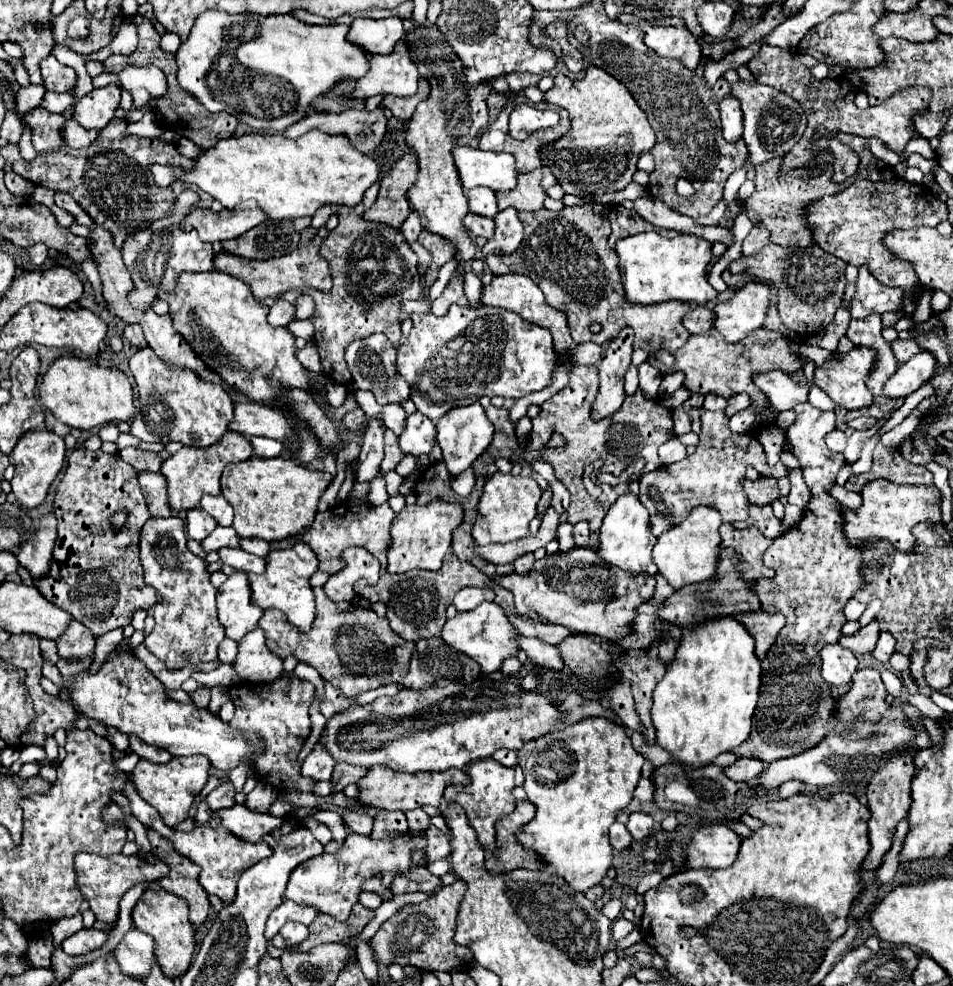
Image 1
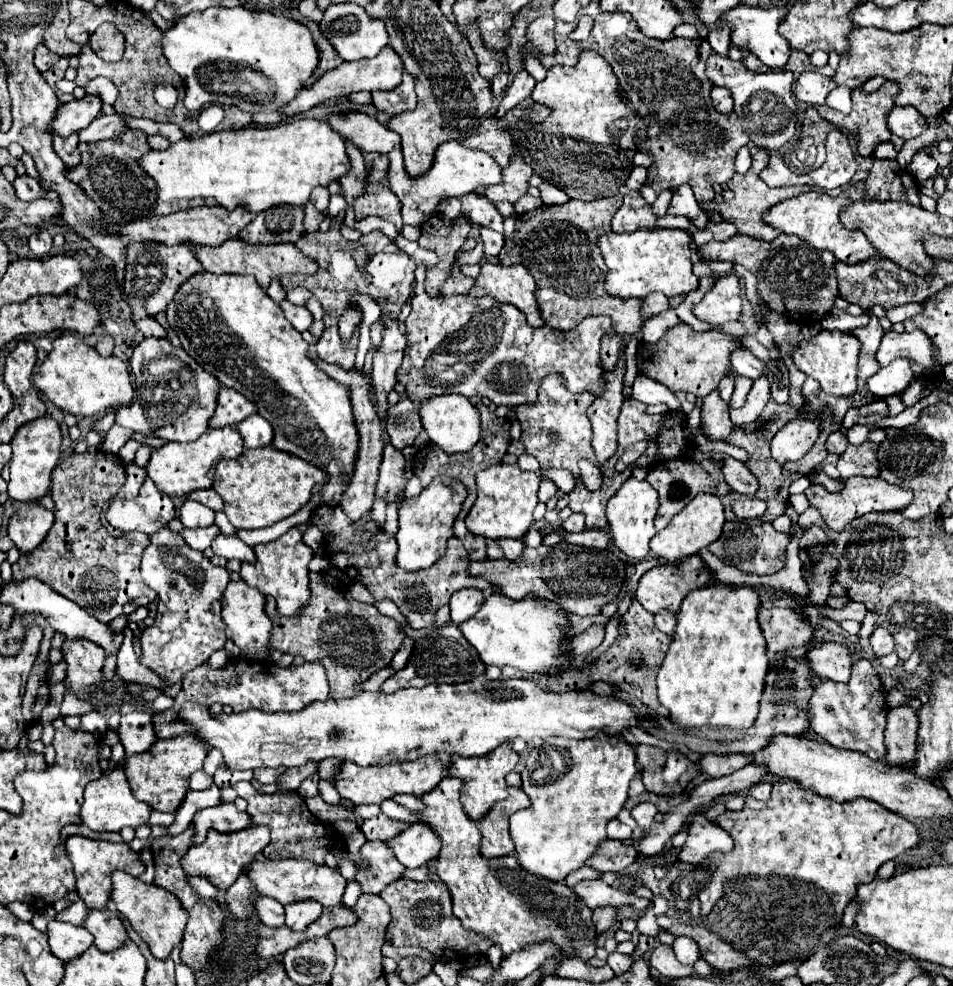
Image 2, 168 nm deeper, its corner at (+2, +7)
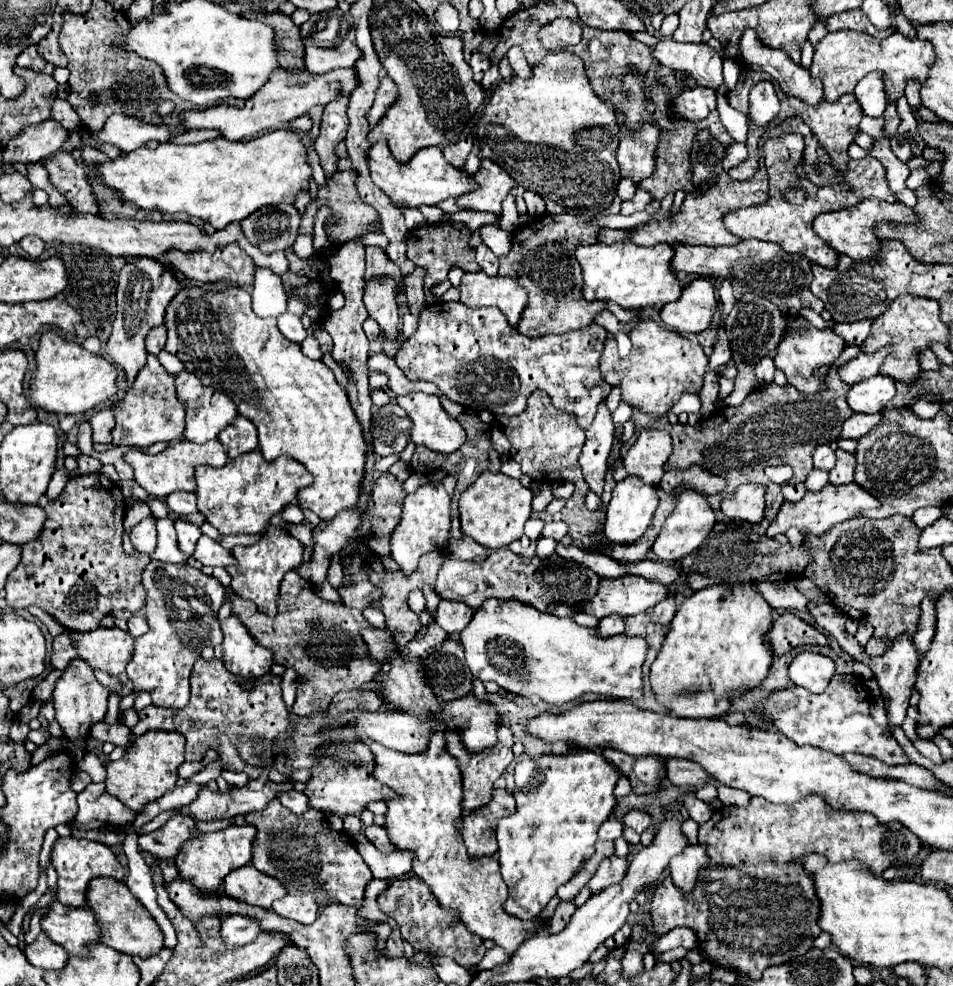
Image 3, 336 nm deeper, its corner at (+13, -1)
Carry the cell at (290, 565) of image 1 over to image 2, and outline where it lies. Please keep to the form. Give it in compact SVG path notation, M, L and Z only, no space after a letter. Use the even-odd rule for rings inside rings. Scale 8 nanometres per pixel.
M291 528L287 534L281 538L267 542L267 544L257 544L253 546L253 552L257 556L255 564L243 564L241 566L241 578L263 592L265 596L273 596L277 600L277 610L283 616L295 616L301 612L303 606L307 606L309 600L309 570L307 564L313 558L313 550L301 540L301 530Z

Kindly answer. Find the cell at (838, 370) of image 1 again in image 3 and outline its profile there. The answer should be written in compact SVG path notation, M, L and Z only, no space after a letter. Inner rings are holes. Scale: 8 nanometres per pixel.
M814 326L806 328L806 330L798 330L798 332L788 332L784 336L784 340L780 342L776 356L774 356L774 364L778 370L782 370L788 378L788 382L798 388L804 394L816 394L824 390L826 384L826 376L814 376L814 370L818 368L828 368L830 364L834 364L834 360L842 354L846 342L844 338L836 336L830 328L826 330L818 330Z

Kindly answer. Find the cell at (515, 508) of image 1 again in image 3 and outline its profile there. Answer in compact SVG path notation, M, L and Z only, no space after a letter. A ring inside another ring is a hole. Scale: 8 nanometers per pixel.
M482 472L474 484L470 484L464 494L460 496L460 524L462 532L470 538L474 538L478 544L486 548L500 548L508 546L514 540L522 538L524 522L530 518L534 494L530 488L522 486L520 480L514 480L504 474L494 472Z

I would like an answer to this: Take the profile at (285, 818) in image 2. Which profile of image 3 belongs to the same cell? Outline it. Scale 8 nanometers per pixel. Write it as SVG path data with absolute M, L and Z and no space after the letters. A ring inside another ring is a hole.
M272 800L264 810L244 814L236 818L236 824L254 824L256 840L254 840L254 856L252 864L284 884L298 882L306 884L312 890L316 882L324 880L326 894L344 906L364 906L364 890L372 880L370 868L360 860L354 844L344 836L344 832L332 832L324 812L310 810L304 816L294 816L288 808L284 808L278 800Z

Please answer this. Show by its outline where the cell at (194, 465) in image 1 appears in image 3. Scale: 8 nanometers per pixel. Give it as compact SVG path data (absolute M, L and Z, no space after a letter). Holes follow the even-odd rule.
M182 440L178 444L168 446L166 450L162 450L156 456L138 452L138 450L130 450L124 460L134 468L134 480L152 496L156 498L166 498L170 492L176 490L186 490L192 492L196 488L196 478L194 478L194 468L200 464L208 464L208 466L224 466L228 462L228 454L224 450L224 446L218 440L210 440L208 444L192 444L188 440Z

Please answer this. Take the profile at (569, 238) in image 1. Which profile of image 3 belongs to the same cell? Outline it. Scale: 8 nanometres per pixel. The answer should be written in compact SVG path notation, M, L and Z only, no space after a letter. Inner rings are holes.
M558 214L542 224L534 220L514 234L512 252L500 258L500 276L514 278L522 288L528 290L528 304L524 308L518 332L528 338L538 338L546 334L566 334L570 330L584 328L594 322L594 316L606 310L606 302L584 300L582 288L582 268L574 256L580 244L594 244L598 240L598 228L592 216L572 216Z

